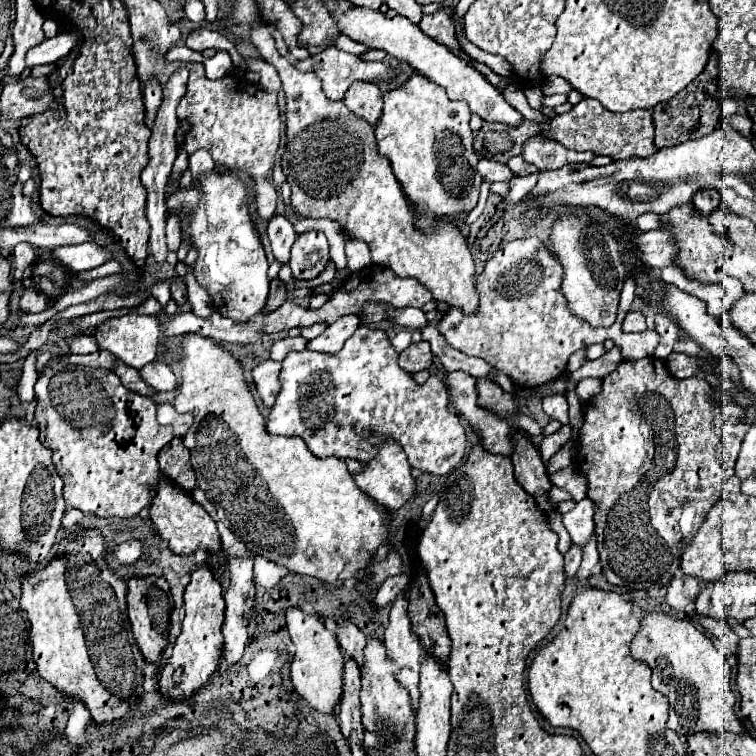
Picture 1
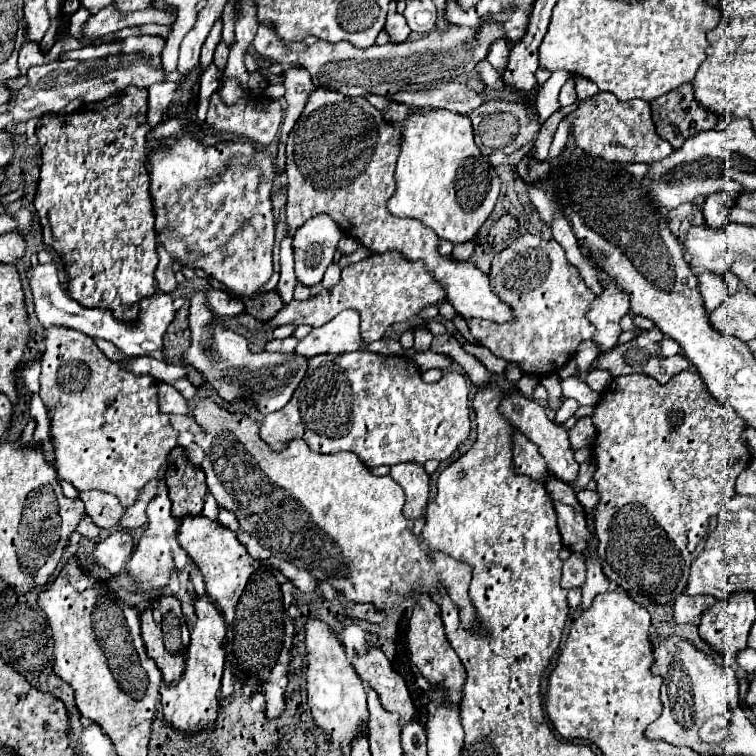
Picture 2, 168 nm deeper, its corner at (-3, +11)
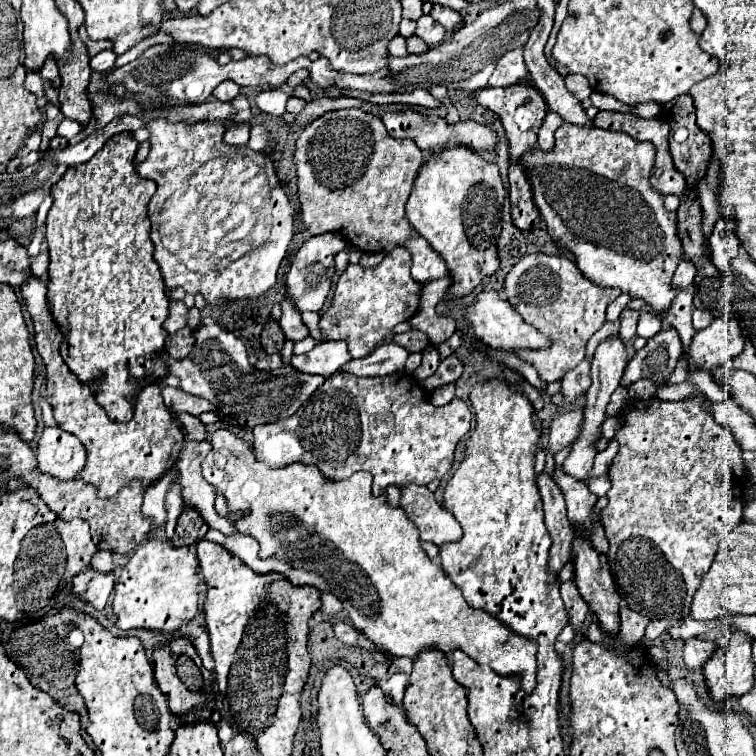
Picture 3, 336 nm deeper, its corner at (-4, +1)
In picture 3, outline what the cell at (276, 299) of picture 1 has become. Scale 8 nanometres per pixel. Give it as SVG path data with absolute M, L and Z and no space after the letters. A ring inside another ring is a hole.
M270 320L266 324L266 328L262 330L262 348L266 350L266 354L276 354L282 350L284 342L286 342L286 336L284 336L282 328L278 326L278 322Z

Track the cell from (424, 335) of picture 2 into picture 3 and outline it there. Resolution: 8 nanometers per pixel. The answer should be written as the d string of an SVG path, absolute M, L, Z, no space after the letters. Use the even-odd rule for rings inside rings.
M424 350L424 352L422 352L422 364L420 364L420 368L414 372L414 376L416 376L418 380L426 380L428 376L432 376L432 374L436 372L438 364L440 364L440 360L436 358L436 350Z

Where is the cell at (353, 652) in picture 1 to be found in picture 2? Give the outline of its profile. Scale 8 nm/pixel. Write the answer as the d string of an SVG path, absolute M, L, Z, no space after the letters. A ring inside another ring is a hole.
M377 646L365 648L365 654L353 656L353 666L357 674L377 690L387 710L401 714L401 724L409 722L413 716L413 704L405 678L393 668L393 662Z

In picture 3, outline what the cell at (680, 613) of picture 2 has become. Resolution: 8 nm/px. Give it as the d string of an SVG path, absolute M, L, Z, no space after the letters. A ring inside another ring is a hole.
M686 642L684 644L684 664L688 670L702 668L706 660L712 656L714 644L710 642Z

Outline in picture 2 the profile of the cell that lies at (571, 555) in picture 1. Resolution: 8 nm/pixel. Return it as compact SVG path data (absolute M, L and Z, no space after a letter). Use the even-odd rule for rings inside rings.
M573 552L565 564L563 564L563 578L561 584L563 588L575 588L575 586L583 586L585 582L585 556L579 552Z

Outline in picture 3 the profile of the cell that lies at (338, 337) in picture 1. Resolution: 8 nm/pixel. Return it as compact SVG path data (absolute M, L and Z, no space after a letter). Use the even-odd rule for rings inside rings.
M320 342L316 344L308 354L292 356L292 368L304 374L320 374L320 376L330 376L334 374L340 366L350 362L348 346L346 342Z

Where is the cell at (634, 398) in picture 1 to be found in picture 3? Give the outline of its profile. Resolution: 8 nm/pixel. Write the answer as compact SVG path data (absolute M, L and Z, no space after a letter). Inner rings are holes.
M658 398L654 400L646 400L646 402L634 402L626 408L624 412L624 426L618 430L616 440L620 442L620 450L610 466L610 480L612 480L612 488L606 494L608 496L608 506L602 510L602 524L606 530L606 538L610 542L610 552L608 552L608 562L610 562L610 570L612 576L616 580L618 592L622 596L622 600L634 608L638 614L650 618L650 620L678 620L690 614L690 604L692 604L692 596L698 590L702 576L706 574L706 570L710 568L714 554L718 550L718 544L724 536L728 536L742 520L742 506L744 506L744 486L746 486L746 470L744 470L744 460L742 460L742 450L736 444L736 440L732 438L730 430L724 430L708 412L704 412L704 398L694 398L690 402L658 402Z

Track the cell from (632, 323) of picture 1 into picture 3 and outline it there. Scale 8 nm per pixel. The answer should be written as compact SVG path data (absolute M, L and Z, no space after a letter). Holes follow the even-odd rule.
M642 312L640 320L638 320L638 336L642 338L652 338L656 332L662 330L662 320L660 316L652 314L652 312Z

